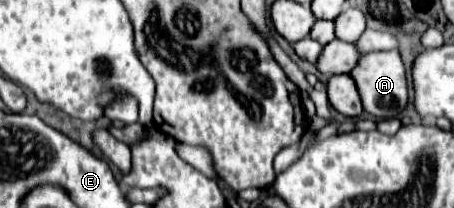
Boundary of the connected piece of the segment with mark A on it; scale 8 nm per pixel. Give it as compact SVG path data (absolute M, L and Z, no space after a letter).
M397 50L369 52L359 56L349 76L357 84L357 90L367 114L375 118L399 118L403 114L407 106L407 82L405 82L405 68Z

